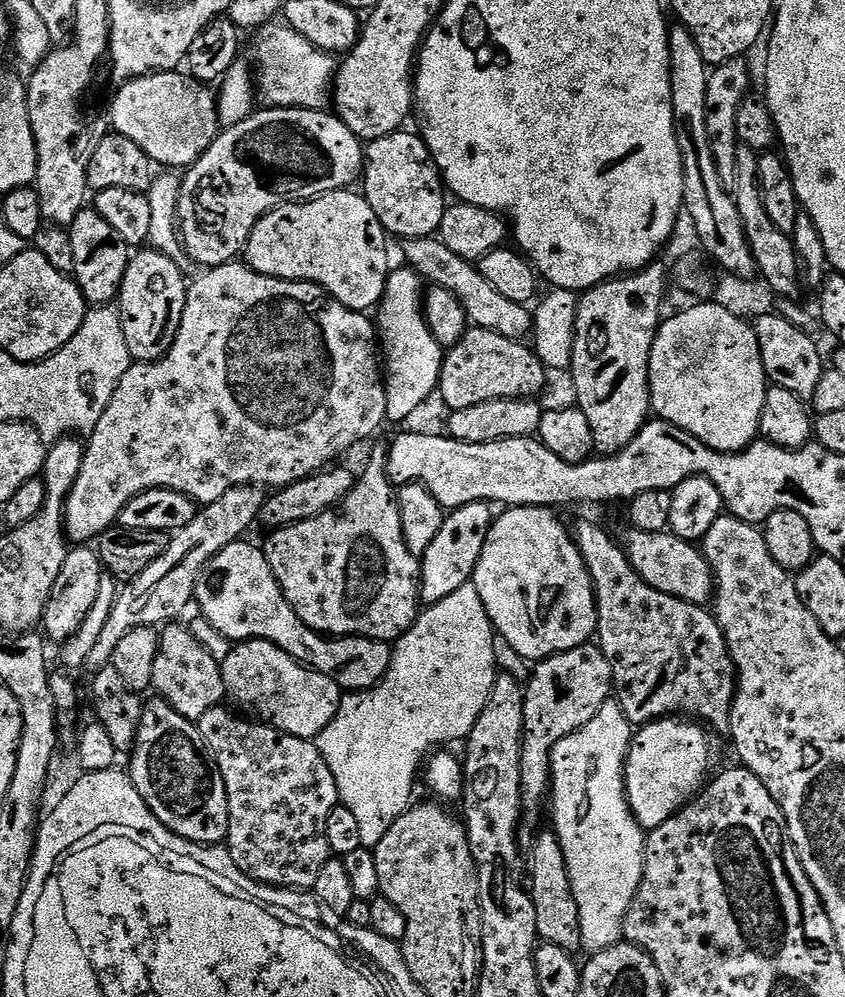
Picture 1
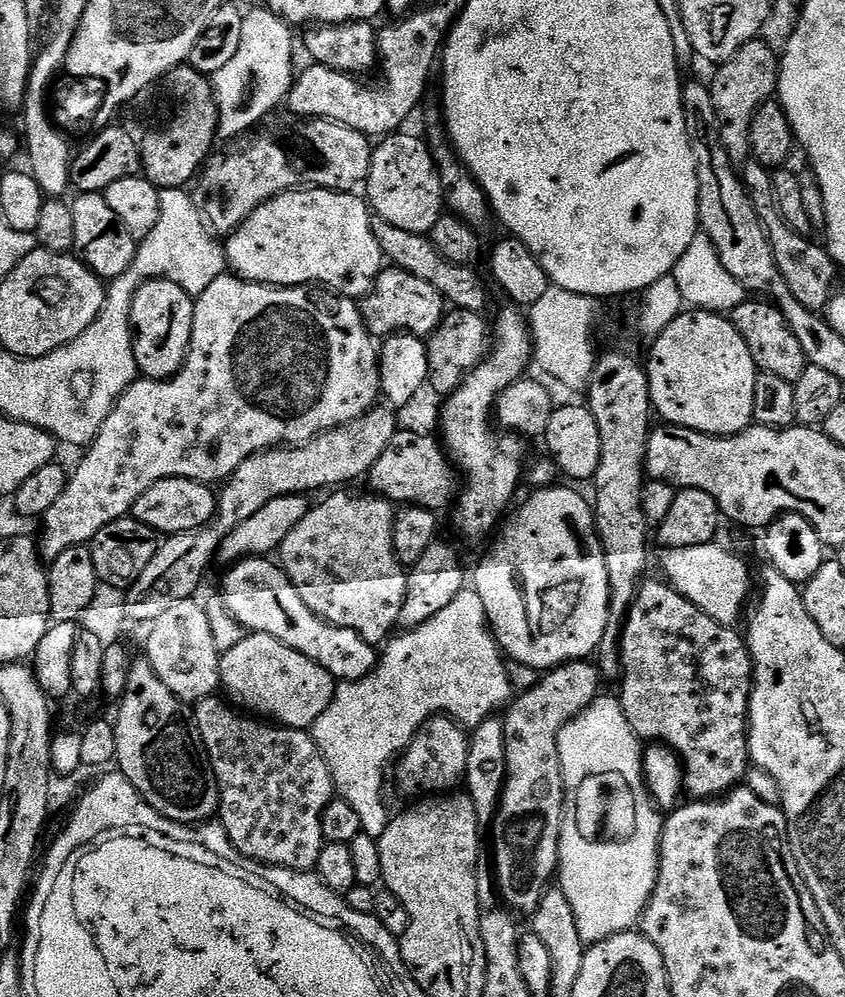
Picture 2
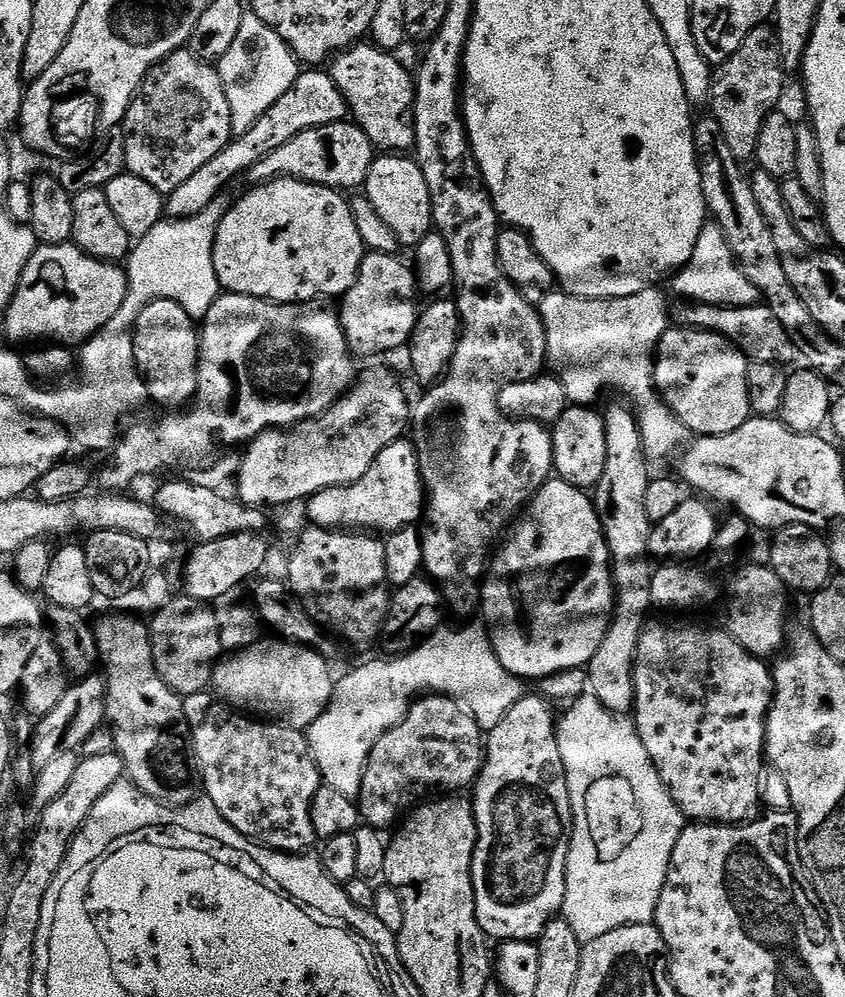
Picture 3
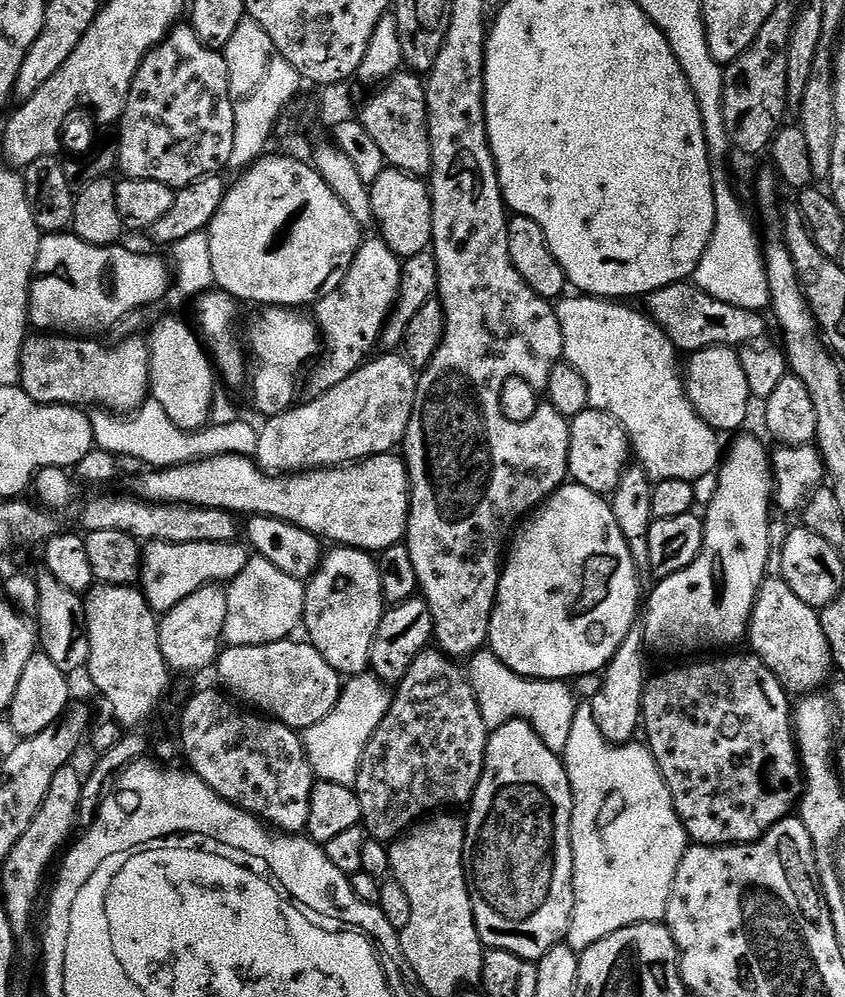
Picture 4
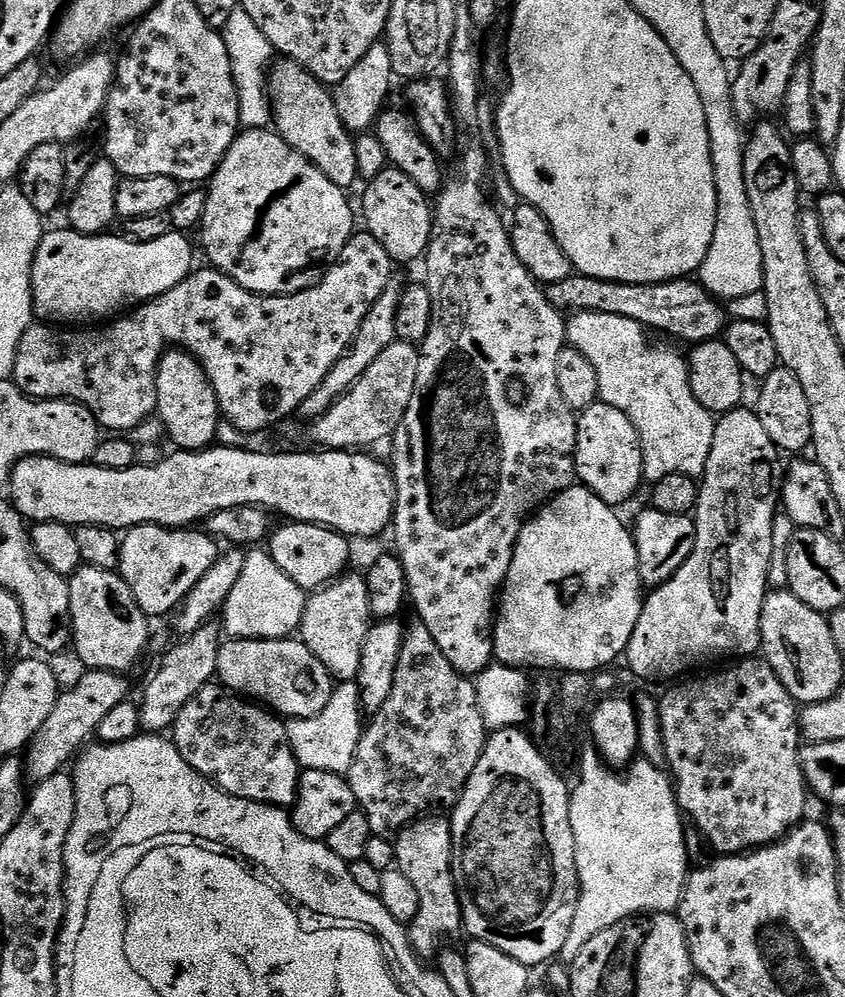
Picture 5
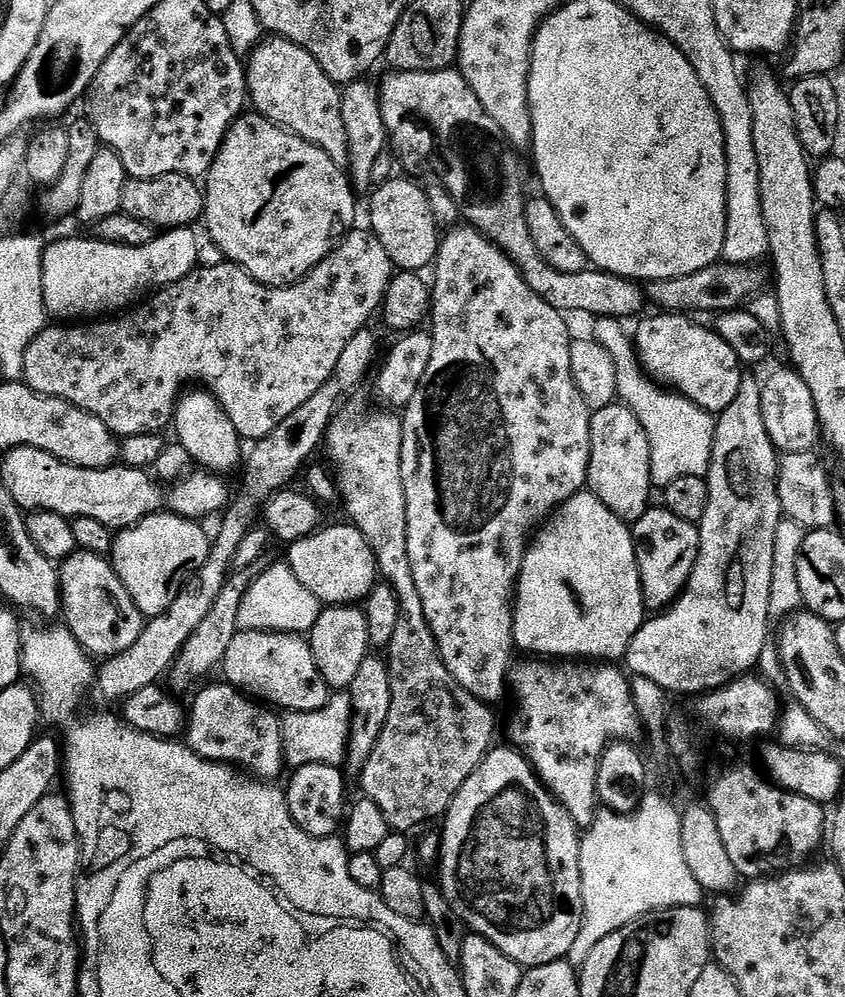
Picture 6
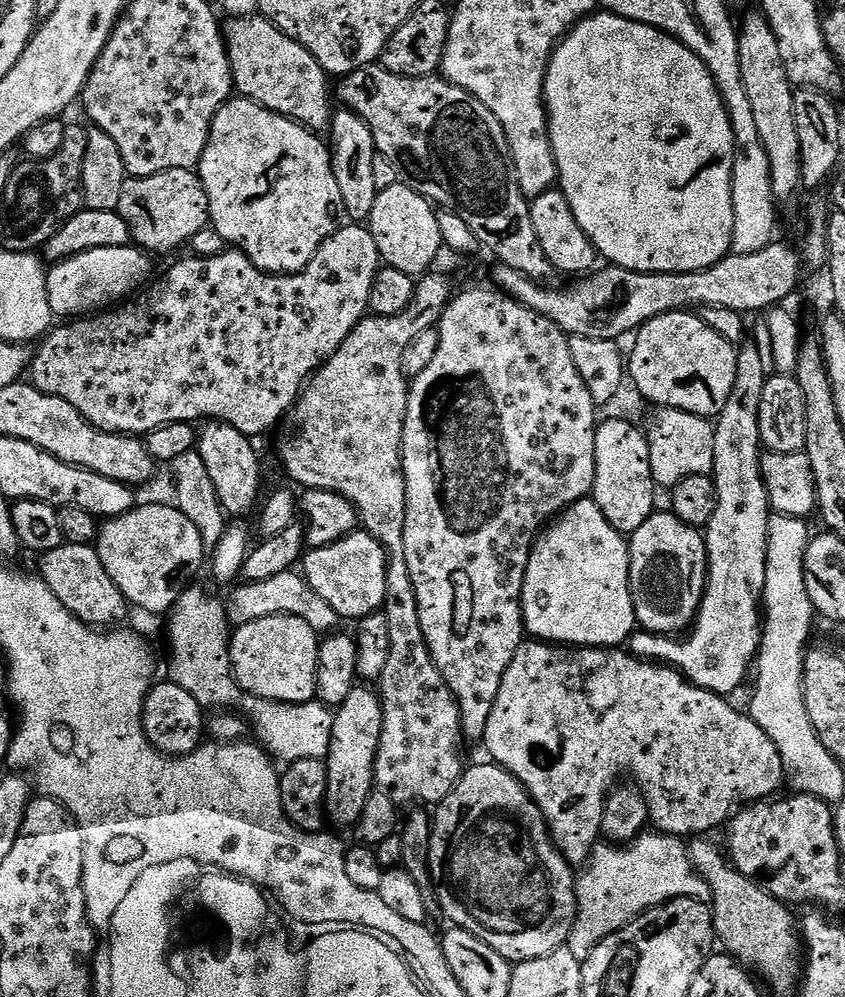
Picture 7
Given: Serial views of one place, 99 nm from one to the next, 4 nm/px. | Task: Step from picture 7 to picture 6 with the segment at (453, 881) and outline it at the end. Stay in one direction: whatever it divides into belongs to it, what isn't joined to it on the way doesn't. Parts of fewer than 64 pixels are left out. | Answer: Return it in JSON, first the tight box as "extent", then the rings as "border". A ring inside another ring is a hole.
{"extent":[438,746,584,969],"border":[[[511,746],[493,747],[478,766],[478,770],[474,770],[474,774],[470,774],[470,778],[466,778],[466,782],[462,782],[462,790],[458,790],[454,802],[442,817],[443,824],[444,832],[439,833],[438,869],[440,868],[440,880],[438,879],[438,887],[448,900],[453,912],[456,913],[461,925],[469,933],[486,938],[494,946],[498,946],[498,950],[502,950],[502,954],[506,954],[512,961],[525,969],[537,968],[555,960],[565,959],[570,946],[574,946],[574,938],[578,934],[584,913],[582,878],[580,877],[581,833],[578,831],[578,825],[572,820],[571,814],[558,803],[556,797],[540,781],[540,777],[536,775],[535,770],[528,763],[528,759]]]}

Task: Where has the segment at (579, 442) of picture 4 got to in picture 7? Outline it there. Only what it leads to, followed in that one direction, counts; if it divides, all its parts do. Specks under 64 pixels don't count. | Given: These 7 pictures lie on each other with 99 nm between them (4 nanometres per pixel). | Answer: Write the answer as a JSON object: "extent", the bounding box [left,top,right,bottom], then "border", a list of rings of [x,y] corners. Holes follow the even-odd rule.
{"extent":[590,419,658,534],"border":[[[601,419],[596,426],[594,438],[594,454],[596,455],[596,473],[594,486],[590,493],[596,501],[598,510],[606,514],[606,522],[614,526],[622,534],[631,534],[646,522],[656,511],[654,492],[658,486],[650,470],[650,446],[647,435],[640,432],[628,420]]]}

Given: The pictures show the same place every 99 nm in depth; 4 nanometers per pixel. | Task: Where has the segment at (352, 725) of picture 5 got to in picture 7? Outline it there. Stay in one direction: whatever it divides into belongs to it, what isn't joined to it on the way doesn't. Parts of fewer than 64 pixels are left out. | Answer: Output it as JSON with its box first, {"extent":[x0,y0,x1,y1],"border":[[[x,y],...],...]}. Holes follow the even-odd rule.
{"extent":[167,587,333,766],"border":[[[185,587],[180,594],[180,599],[176,601],[175,608],[171,609],[170,615],[167,617],[167,619],[169,618],[167,679],[173,684],[182,686],[182,690],[186,690],[186,694],[193,696],[200,703],[200,707],[205,710],[232,710],[237,707],[235,704],[241,699],[239,711],[246,717],[251,731],[254,734],[256,732],[258,736],[256,738],[273,761],[287,766],[294,762],[302,762],[302,758],[324,760],[328,755],[332,741],[333,709],[326,704],[321,704],[319,699],[311,700],[305,704],[291,704],[247,694],[242,695],[240,685],[236,683],[236,677],[232,675],[230,623],[225,601],[211,596],[204,588],[192,587]]]}

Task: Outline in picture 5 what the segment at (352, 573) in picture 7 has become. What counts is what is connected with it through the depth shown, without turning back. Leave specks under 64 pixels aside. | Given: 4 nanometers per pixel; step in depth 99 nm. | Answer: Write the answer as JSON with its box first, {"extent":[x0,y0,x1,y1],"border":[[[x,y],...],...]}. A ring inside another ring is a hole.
{"extent":[266,522,352,594],"border":[[[288,522],[285,528],[273,531],[267,541],[266,548],[270,560],[277,564],[278,569],[308,594],[328,587],[333,581],[345,575],[348,559],[352,556],[349,537],[317,524],[298,524]]]}

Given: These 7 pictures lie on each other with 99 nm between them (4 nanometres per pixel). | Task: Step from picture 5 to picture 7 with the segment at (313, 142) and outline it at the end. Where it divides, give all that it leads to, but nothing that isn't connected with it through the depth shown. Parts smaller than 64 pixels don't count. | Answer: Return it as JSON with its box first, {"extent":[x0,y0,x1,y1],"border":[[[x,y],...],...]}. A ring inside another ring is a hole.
{"extent":[222,14,334,130],"border":[[[259,14],[225,19],[222,31],[232,83],[243,99],[253,100],[272,112],[297,120],[305,128],[321,130],[329,127],[334,115],[330,84],[328,88],[330,77],[312,57],[310,50],[290,39],[278,26]]]}

